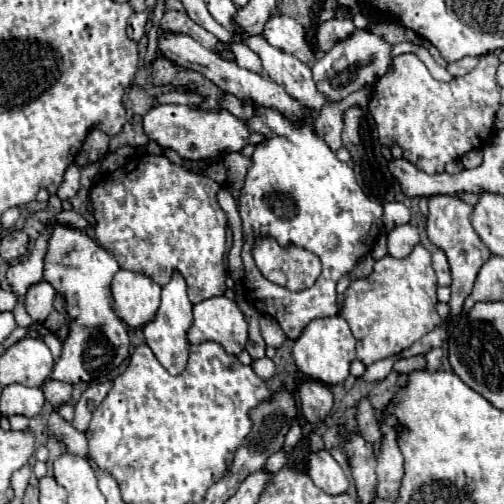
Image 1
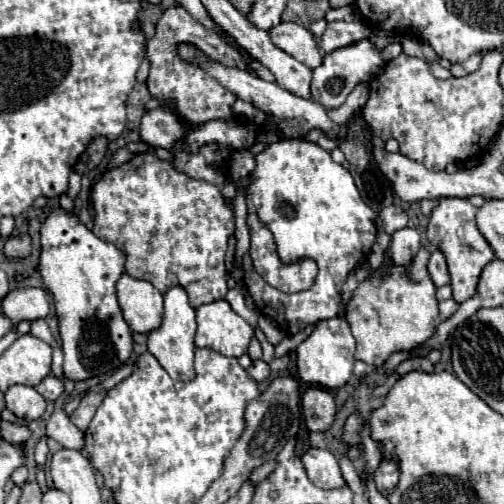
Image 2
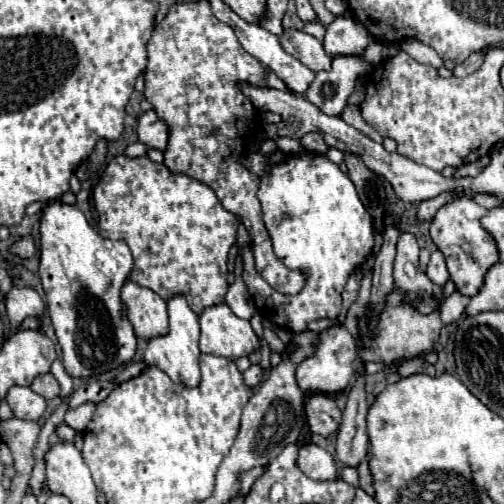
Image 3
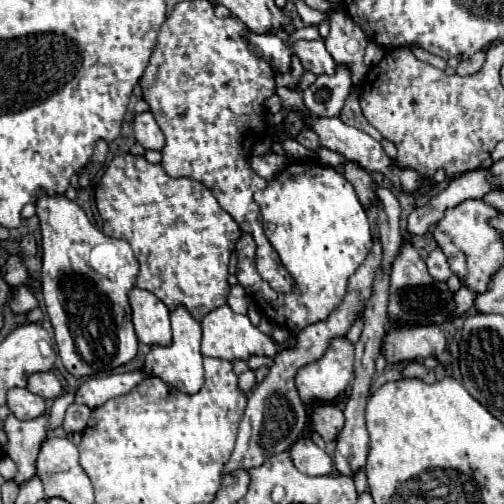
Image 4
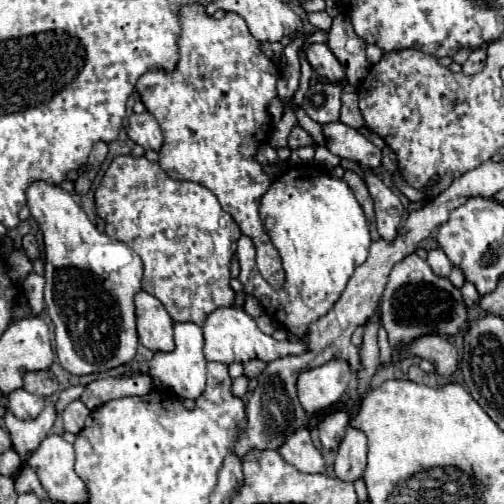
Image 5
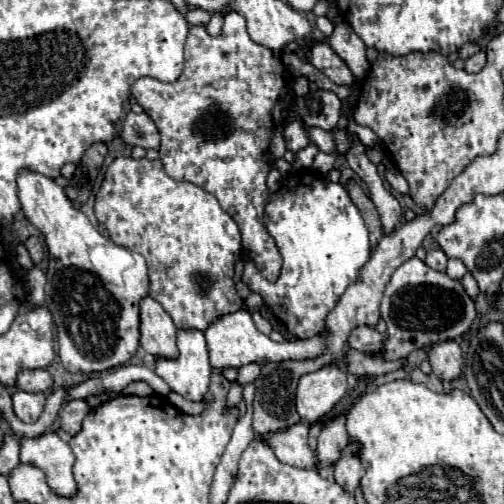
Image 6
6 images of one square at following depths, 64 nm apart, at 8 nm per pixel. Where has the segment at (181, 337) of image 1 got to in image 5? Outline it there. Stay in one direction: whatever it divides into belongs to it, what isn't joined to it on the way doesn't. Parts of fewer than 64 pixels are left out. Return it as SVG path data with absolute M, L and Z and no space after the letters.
M174 322L174 342L176 342L176 348L172 352L154 352L148 374L150 378L160 380L176 396L194 400L196 396L202 394L206 386L206 358L202 354L202 348L204 348L202 328L196 326L194 322Z

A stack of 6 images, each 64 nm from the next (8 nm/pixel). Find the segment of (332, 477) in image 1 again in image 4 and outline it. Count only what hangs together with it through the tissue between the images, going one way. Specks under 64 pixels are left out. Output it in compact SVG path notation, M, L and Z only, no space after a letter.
M310 438L296 442L292 448L292 462L308 476L328 476L332 472L332 458L320 450Z

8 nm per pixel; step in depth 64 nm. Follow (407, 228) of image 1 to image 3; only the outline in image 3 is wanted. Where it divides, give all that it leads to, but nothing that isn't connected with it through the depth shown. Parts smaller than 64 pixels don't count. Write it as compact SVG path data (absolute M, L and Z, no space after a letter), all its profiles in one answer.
M400 232L396 244L396 262L394 262L394 284L400 290L408 292L408 300L416 304L422 312L432 312L444 300L442 288L432 284L426 274L418 270L418 242L410 232Z

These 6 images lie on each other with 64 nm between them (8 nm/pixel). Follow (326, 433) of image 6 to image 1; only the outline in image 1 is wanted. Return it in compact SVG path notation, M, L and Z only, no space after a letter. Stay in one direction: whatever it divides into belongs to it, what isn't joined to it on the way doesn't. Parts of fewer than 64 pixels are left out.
M306 380L298 390L300 408L308 422L320 422L332 410L332 392L318 380Z

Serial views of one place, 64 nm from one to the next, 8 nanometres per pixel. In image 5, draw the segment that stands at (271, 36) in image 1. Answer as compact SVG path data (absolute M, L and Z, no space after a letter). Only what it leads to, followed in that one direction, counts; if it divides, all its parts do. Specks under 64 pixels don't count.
M310 44L306 48L306 60L310 62L312 70L328 80L344 80L344 68L330 52L326 44Z

